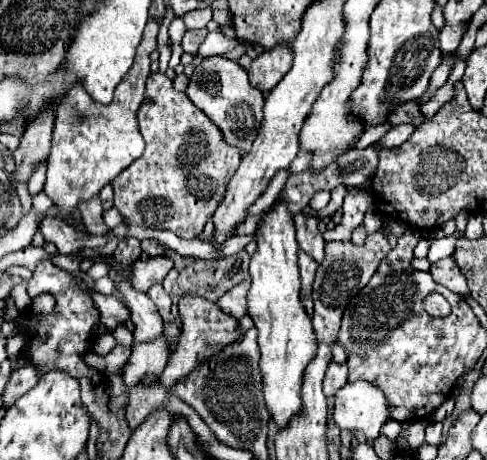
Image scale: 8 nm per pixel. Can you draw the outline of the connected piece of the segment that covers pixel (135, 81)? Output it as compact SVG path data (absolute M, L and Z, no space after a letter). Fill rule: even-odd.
M149 18L143 42L139 44L139 50L135 54L135 62L123 82L119 82L119 86L115 88L115 98L111 104L93 102L83 86L73 86L67 98L59 104L43 192L61 210L63 218L71 218L81 200L91 200L93 196L97 196L103 186L111 184L135 158L143 154L145 142L137 128L137 110L145 96L145 82L151 72L149 54L157 48L157 30L159 24Z

